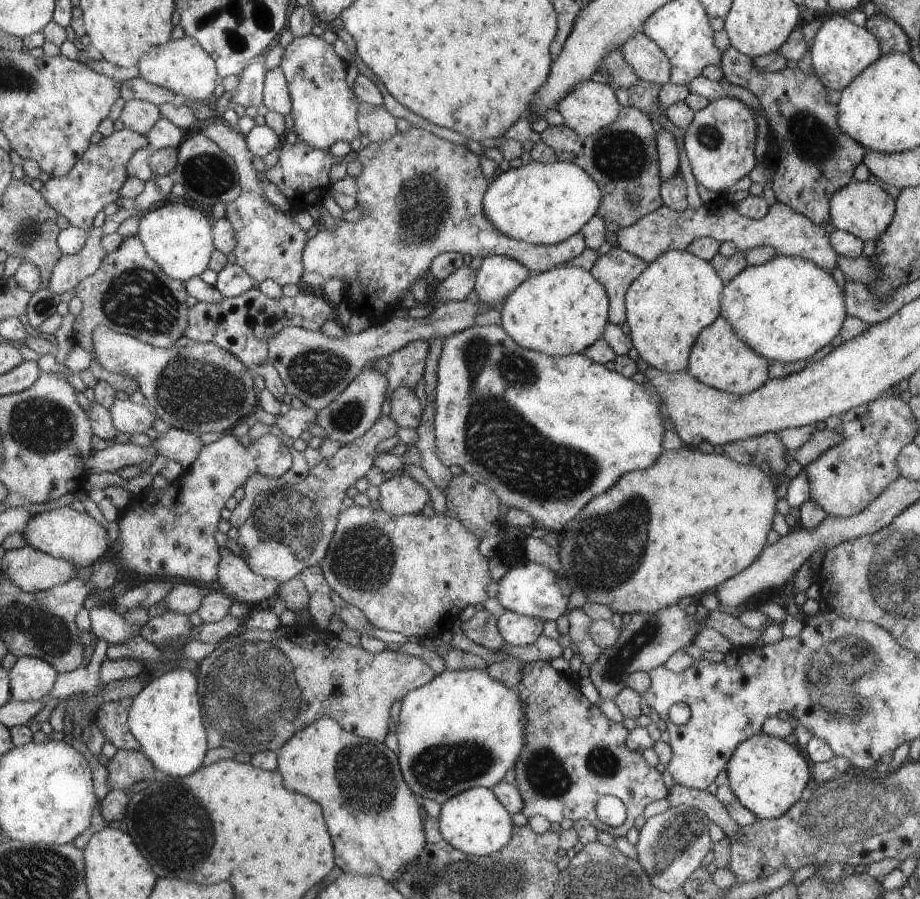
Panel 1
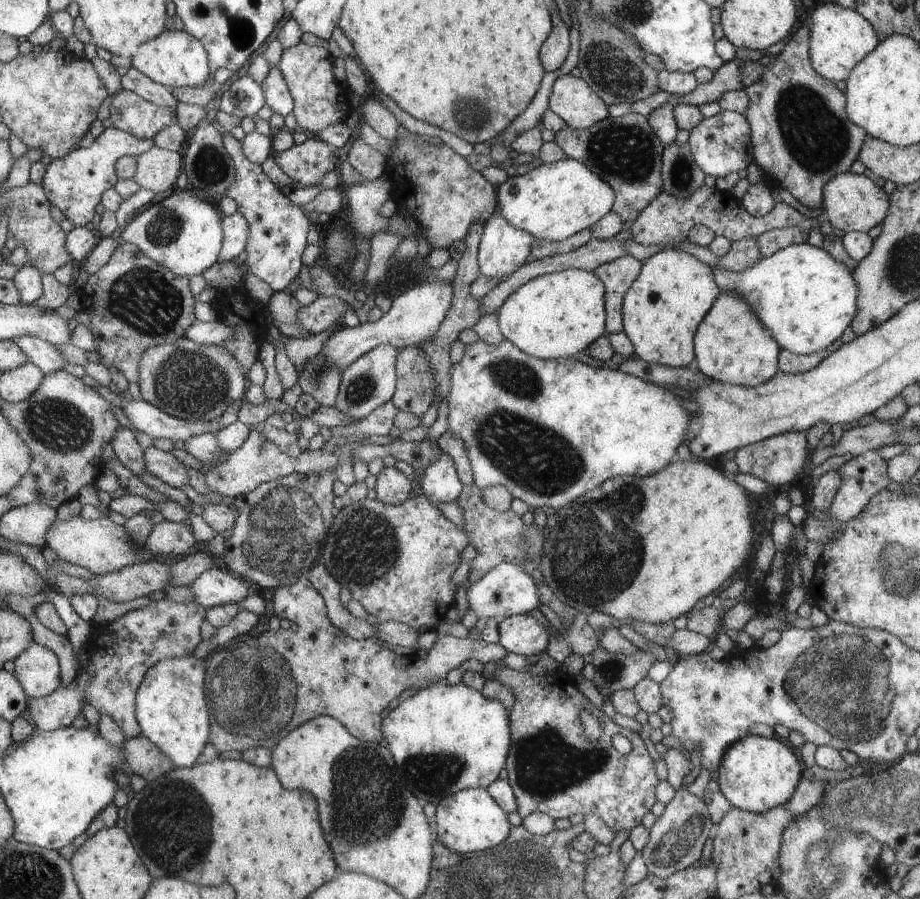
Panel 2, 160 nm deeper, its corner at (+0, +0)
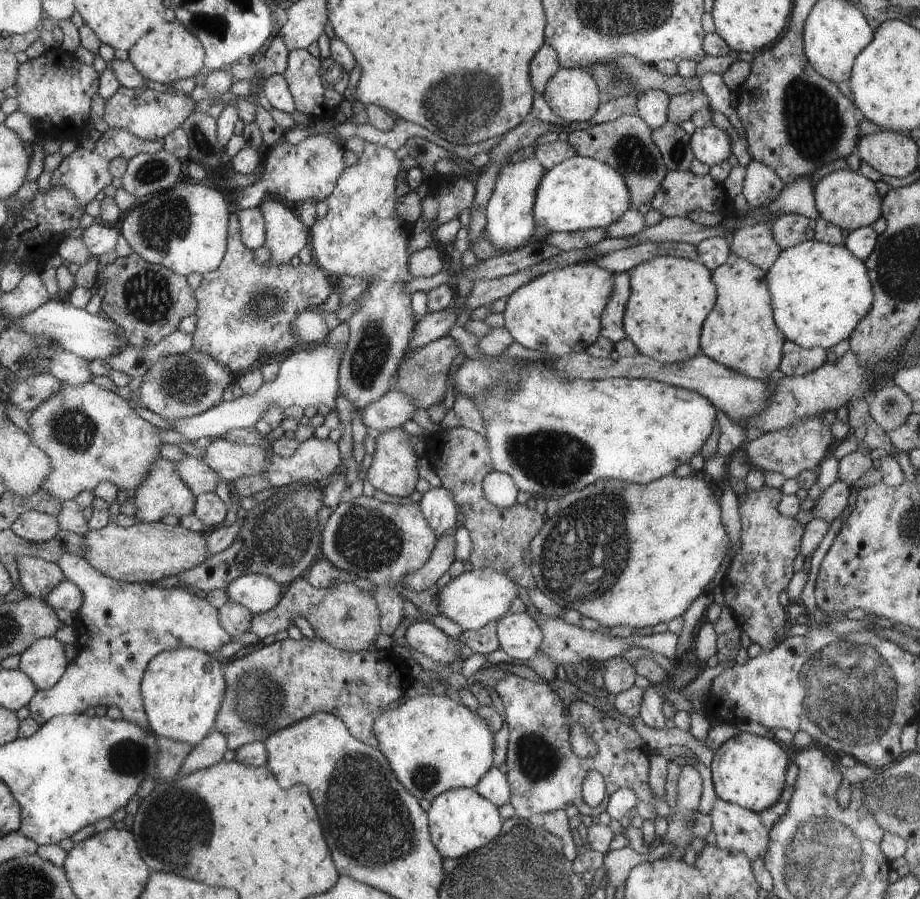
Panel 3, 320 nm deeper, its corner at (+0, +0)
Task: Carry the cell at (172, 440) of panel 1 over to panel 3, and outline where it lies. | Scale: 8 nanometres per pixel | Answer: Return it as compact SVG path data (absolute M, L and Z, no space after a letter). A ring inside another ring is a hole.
M220 437L204 447L204 450L201 459L228 483L266 470L270 464L268 458L272 456L266 452L266 448L260 448L256 444L232 443Z

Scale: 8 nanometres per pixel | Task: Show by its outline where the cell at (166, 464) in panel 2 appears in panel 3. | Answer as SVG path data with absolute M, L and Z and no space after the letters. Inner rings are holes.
M187 455L181 461L172 461L172 464L180 474L178 478L182 478L184 486L190 490L194 498L204 493L215 493L216 484L221 478L204 460Z

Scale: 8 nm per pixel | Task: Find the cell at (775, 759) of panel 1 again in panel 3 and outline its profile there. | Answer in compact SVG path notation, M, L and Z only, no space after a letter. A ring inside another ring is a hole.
M740 733L724 742L713 754L712 780L719 800L761 813L776 805L786 784L788 756L772 738Z

